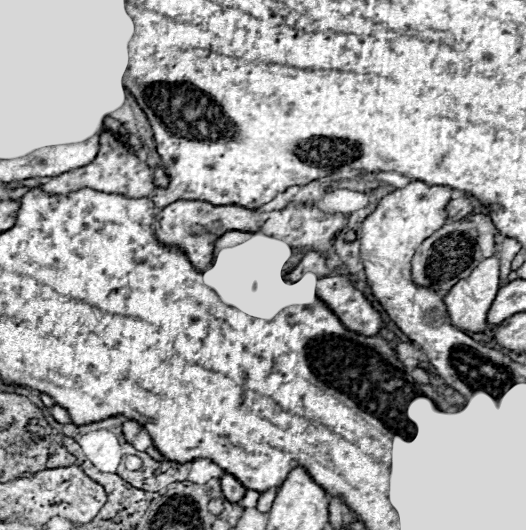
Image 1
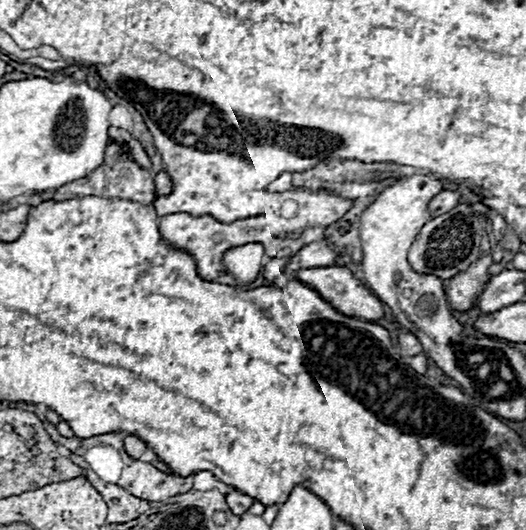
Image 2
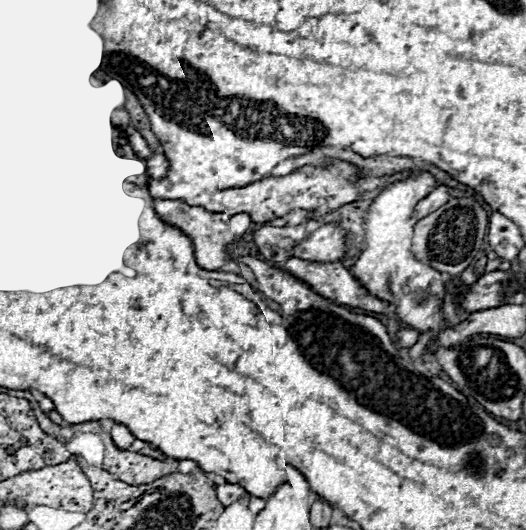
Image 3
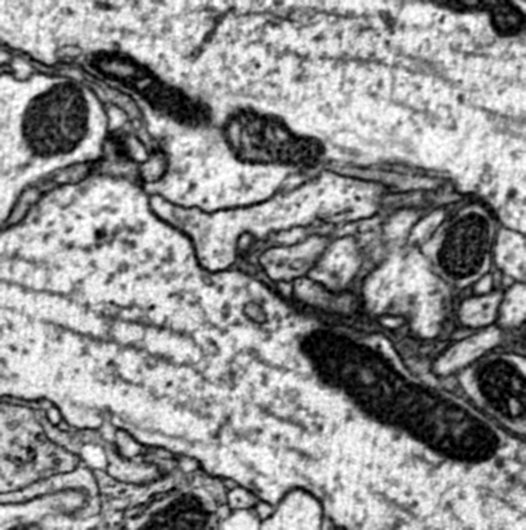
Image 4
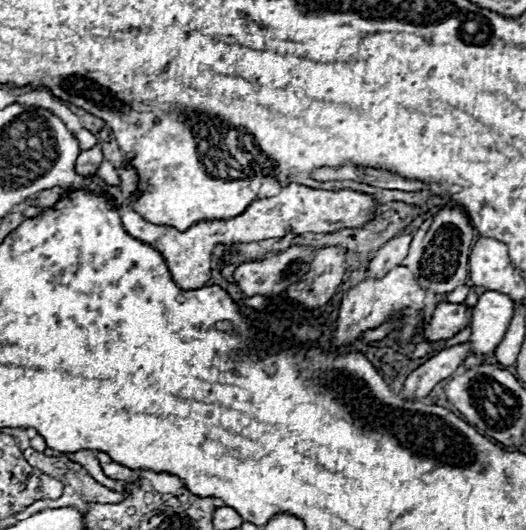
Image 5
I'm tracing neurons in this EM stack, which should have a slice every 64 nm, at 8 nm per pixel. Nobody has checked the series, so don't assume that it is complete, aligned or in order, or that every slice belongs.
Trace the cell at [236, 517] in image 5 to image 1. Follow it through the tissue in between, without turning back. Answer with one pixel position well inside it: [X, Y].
[235, 490]

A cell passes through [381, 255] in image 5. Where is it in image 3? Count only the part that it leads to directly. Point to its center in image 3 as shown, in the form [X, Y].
[439, 197]

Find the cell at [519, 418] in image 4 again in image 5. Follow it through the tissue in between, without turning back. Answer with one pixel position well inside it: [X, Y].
[494, 401]

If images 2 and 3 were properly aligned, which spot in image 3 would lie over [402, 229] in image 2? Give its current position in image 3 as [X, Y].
[400, 224]

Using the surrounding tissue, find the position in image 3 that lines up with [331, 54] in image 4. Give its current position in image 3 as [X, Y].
[330, 35]

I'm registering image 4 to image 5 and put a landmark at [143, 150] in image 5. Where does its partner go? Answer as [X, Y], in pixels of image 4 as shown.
[171, 129]

